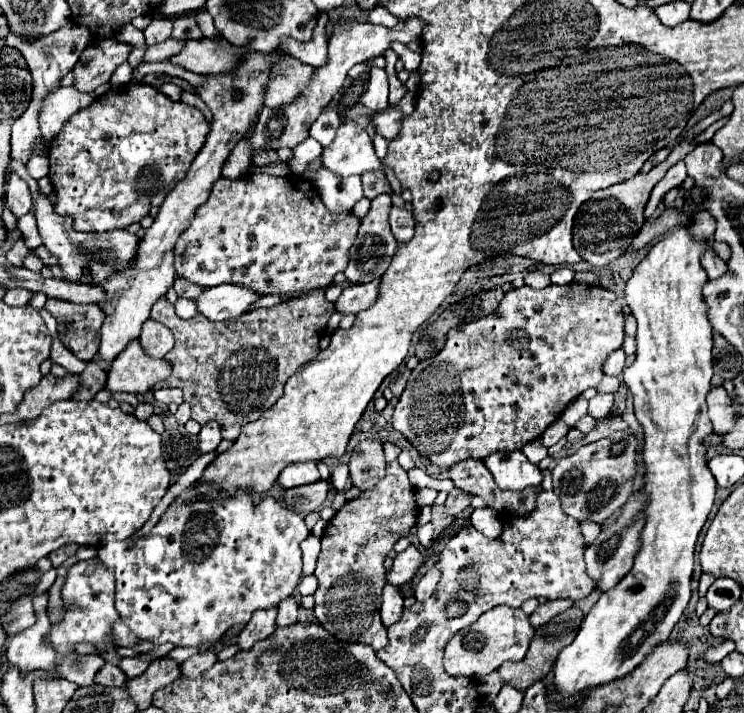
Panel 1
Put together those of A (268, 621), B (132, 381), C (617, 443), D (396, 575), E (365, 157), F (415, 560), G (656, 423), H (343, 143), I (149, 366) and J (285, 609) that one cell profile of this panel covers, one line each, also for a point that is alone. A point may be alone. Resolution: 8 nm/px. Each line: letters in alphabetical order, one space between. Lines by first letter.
A
B I
C
D F
E H
G
J

